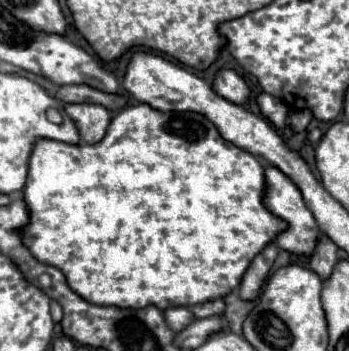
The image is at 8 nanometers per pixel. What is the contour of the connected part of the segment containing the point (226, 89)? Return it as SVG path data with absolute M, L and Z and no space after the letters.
M219 71L215 77L215 91L237 105L247 105L251 97L249 85L235 71Z

